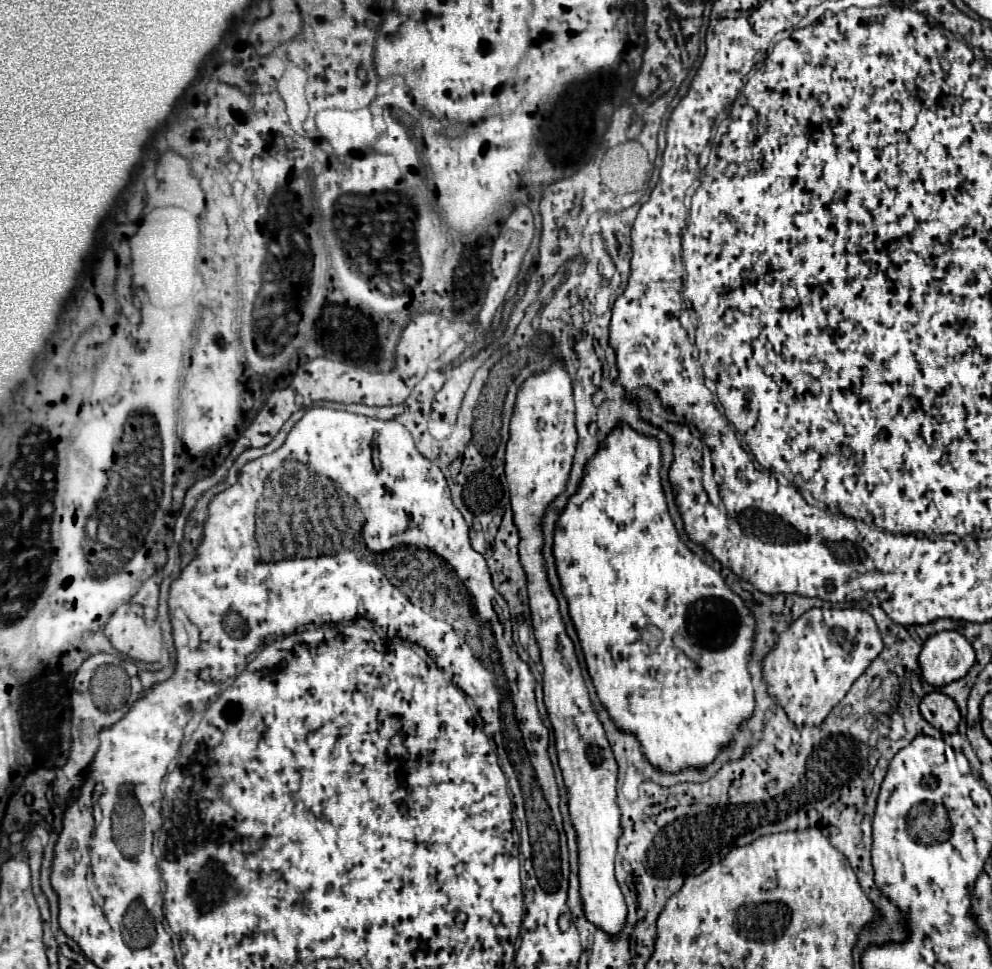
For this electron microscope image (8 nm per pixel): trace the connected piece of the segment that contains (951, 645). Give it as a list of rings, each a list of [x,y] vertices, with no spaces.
[[[955,630],[939,632],[927,638],[919,654],[921,676],[937,688],[963,678],[973,664],[973,646]]]

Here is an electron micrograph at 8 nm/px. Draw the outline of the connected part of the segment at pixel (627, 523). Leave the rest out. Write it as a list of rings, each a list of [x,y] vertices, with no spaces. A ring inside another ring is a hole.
[[[615,430],[615,434],[607,438],[607,446],[603,446],[603,450],[599,450],[599,454],[595,454],[595,458],[591,460],[591,466],[587,466],[587,478],[583,478],[583,486],[579,486],[579,490],[571,496],[571,502],[567,502],[567,510],[563,510],[563,514],[559,516],[555,528],[553,554],[557,560],[561,588],[569,602],[569,614],[577,628],[577,636],[587,660],[587,670],[595,684],[599,700],[607,708],[609,716],[615,720],[617,728],[631,732],[639,738],[641,750],[653,766],[665,772],[679,772],[687,766],[703,768],[709,762],[713,762],[719,748],[731,742],[737,726],[753,714],[755,698],[751,678],[747,674],[747,654],[751,654],[753,646],[755,618],[751,610],[747,610],[745,602],[727,588],[723,578],[701,558],[697,558],[677,536],[675,524],[665,504],[659,468],[661,468],[661,450],[655,438],[641,436],[635,430]]]

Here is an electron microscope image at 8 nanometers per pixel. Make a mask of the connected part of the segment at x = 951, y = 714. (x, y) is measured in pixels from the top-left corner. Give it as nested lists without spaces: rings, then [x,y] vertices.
[[[931,692],[919,706],[923,718],[943,734],[955,734],[961,722],[961,714],[955,700],[943,692]]]

